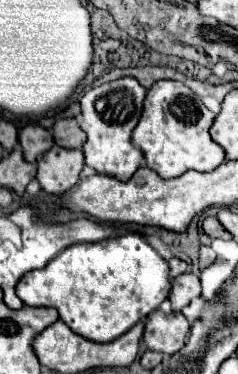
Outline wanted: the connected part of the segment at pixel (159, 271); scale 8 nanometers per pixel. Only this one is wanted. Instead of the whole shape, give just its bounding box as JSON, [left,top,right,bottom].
[16,234,170,342]

